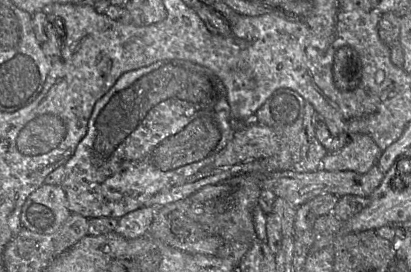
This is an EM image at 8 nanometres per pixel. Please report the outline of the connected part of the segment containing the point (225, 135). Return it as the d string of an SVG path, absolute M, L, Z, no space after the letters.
M162 60L126 72L96 102L88 122L86 135L77 145L71 158L64 164L65 175L60 185L66 193L69 209L71 213L81 214L88 219L102 216L114 216L120 219L125 214L143 207L145 201L158 192L185 182L201 168L210 165L215 156L231 140L235 129L235 123L232 121L231 110L227 101L226 89L220 78L210 69L185 60Z

